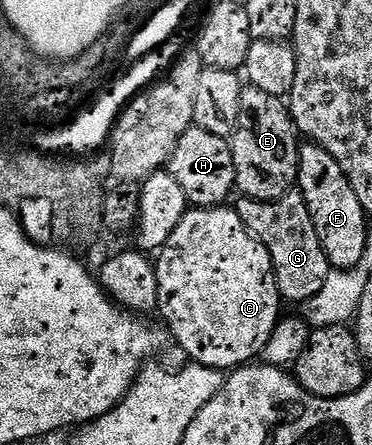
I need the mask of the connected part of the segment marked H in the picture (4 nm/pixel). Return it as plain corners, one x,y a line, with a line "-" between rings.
191,127
179,138
173,155
169,157
168,171
183,186
183,194
198,208
211,208
226,203
229,191
234,191
237,183
235,158
230,141
224,136
216,136
199,127

